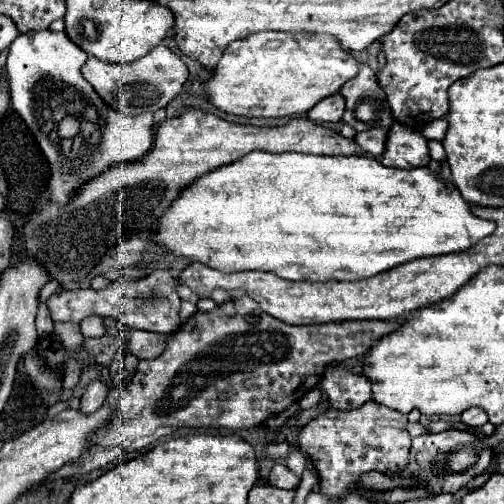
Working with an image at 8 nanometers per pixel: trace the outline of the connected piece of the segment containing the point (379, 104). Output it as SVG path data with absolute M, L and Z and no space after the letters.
M359 62L359 74L343 84L341 94L347 100L343 120L357 132L369 130L373 126L391 128L395 122L385 92L377 82L377 74L369 68L369 64Z

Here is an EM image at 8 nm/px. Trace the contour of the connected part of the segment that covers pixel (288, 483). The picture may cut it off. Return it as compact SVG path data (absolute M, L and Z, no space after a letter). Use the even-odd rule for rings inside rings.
M275 464L269 474L269 484L277 486L277 488L291 490L291 488L297 488L299 486L299 478L293 476L287 466Z

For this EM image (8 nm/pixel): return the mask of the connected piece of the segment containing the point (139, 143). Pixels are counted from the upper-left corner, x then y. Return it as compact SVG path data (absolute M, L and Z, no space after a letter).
M27 30L11 42L7 52L13 110L25 120L49 160L51 192L47 198L61 200L61 204L69 200L69 192L75 192L83 180L93 178L113 164L133 162L145 156L153 140L153 114L125 116L109 108L81 76L85 60L85 50L75 46L65 32L53 30Z

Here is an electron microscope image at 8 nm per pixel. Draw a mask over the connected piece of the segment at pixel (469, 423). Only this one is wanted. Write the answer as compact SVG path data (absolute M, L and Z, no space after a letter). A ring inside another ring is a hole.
M469 408L461 414L461 424L465 424L467 428L477 428L483 426L487 422L487 416L481 408Z

